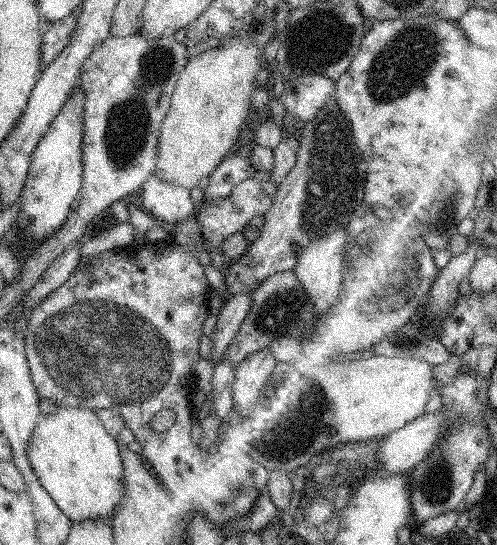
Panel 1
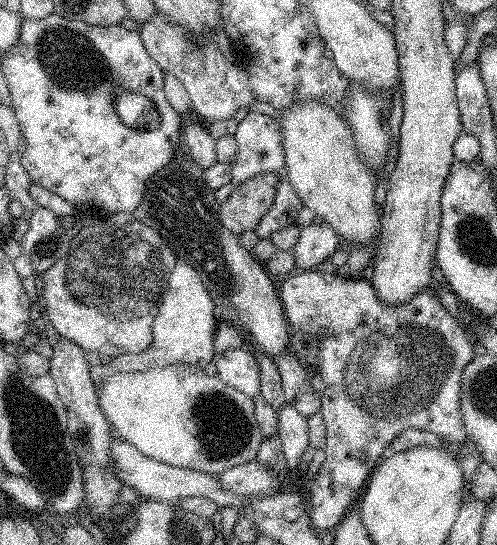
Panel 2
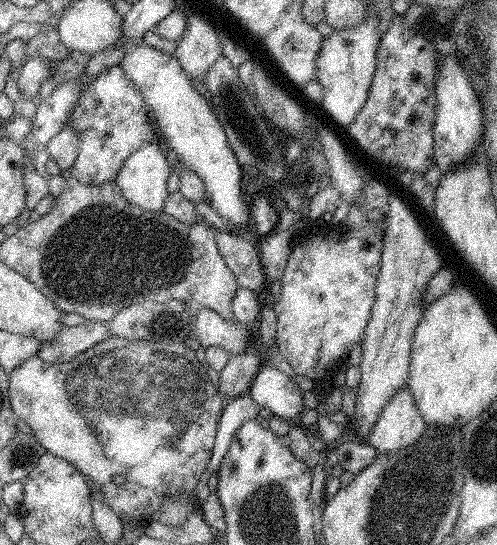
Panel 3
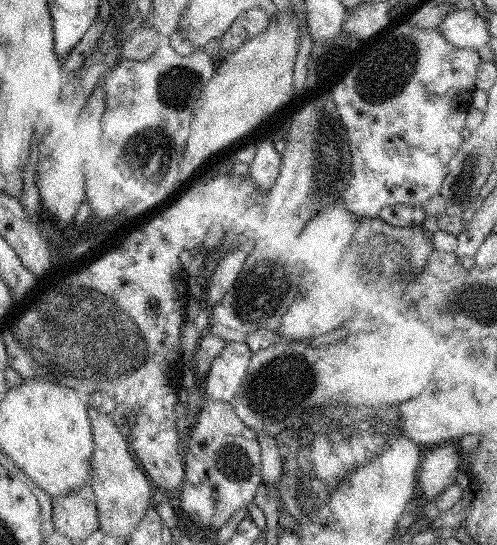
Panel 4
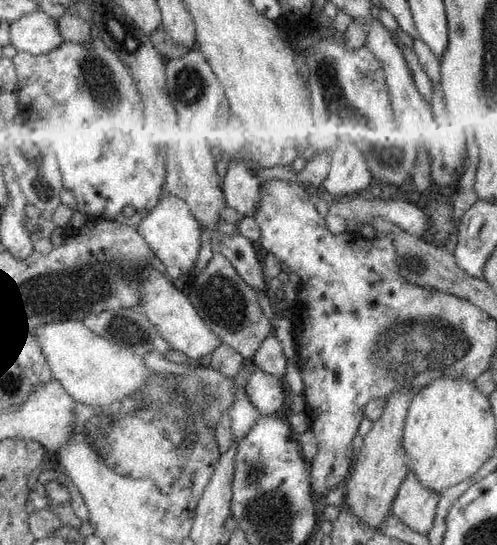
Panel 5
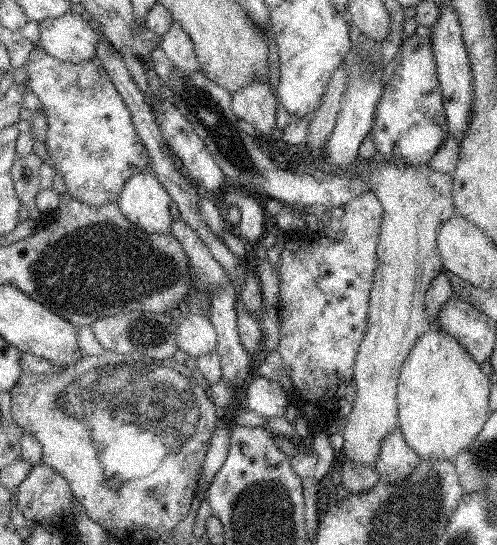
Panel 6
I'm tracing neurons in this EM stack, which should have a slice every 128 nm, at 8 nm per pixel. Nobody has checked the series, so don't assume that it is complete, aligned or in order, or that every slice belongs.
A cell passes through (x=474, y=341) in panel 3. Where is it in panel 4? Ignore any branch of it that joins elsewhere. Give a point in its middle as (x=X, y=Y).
(x=45, y=430)

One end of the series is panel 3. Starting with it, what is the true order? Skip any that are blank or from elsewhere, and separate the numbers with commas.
3, 6, 5, 4, 1, 2

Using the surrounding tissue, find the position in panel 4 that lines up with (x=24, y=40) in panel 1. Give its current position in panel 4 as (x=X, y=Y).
(x=33, y=65)

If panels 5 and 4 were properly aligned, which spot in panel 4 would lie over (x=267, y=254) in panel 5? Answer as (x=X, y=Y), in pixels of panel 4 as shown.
(x=222, y=232)

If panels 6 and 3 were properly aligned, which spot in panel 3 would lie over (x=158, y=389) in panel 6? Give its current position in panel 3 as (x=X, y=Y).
(x=165, y=383)

